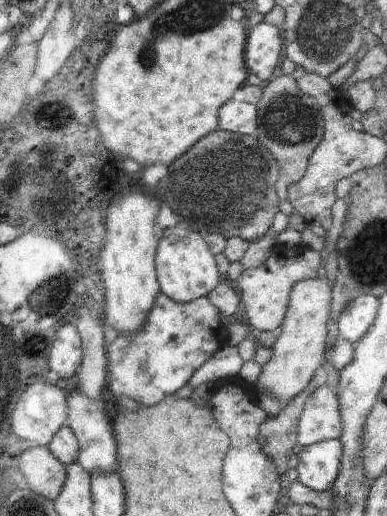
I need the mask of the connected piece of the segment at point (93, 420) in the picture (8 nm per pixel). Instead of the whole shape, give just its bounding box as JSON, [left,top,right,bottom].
[67,387,118,474]

